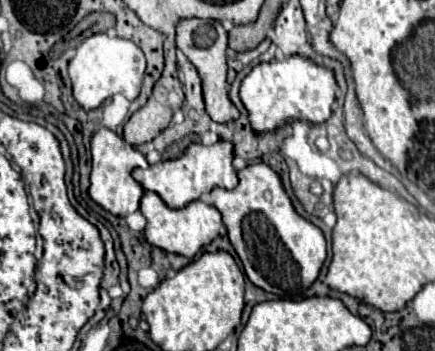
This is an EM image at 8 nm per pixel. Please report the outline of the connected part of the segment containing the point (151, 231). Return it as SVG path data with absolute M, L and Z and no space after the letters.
M146 191L144 197L140 199L140 211L144 213L144 217L148 219L144 237L150 245L160 247L168 253L176 253L176 255L184 255L184 257L194 257L206 243L210 243L214 237L218 237L220 225L222 225L222 217L220 211L212 205L206 205L204 201L196 199L192 203L188 203L182 209L170 209L158 193L154 191Z

